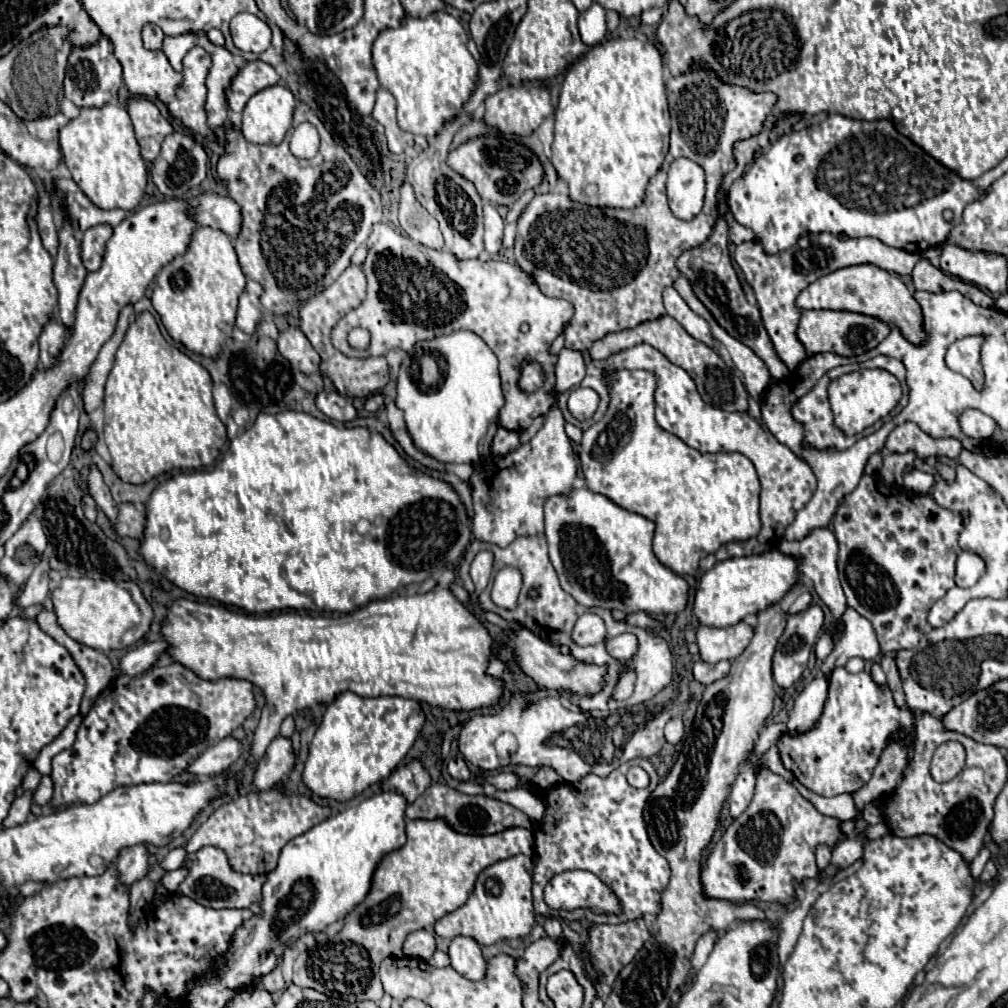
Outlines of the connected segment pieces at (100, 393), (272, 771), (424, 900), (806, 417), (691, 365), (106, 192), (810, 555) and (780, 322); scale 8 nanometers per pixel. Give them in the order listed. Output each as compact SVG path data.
M124 306L122 312L120 312L120 318L118 318L118 326L116 326L116 332L112 334L112 338L102 346L96 362L92 364L90 372L88 372L88 378L86 378L86 384L84 384L84 390L82 390L82 400L84 400L84 410L88 414L92 414L104 400L104 384L106 384L106 378L112 370L112 364L114 364L114 354L116 350L120 348L122 344L122 338L128 330L128 320L130 316L134 314L132 306Z
M276 736L254 770L254 778L252 778L254 792L272 790L284 776L292 772L294 760L296 758L292 752L292 742L288 738Z
M406 818L405 824L408 842L380 860L368 896L346 914L342 930L296 958L294 984L346 1002L378 1002L384 996L382 982L378 980L380 962L390 956L404 956L402 944L406 934L432 928L444 914L460 908L486 866L516 854L532 856L534 852L534 834L528 828L508 828L492 836L466 836L450 830L444 820Z
M838 366L830 370L806 396L798 400L798 404L792 406L792 417L803 425L805 430L805 442L816 448L850 448L858 438L868 436L882 428L884 422L876 422L858 436L846 436L836 424L834 414L830 412L830 400L826 400L826 388L830 386L830 380L836 380L838 376L850 372L852 366Z
M662 316L658 320L652 320L652 322L642 322L638 324L636 328L630 328L630 330L620 330L620 332L612 332L612 334L606 334L602 340L596 340L590 348L590 358L594 360L602 360L602 358L608 358L610 354L614 352L620 352L620 350L626 350L626 348L632 348L636 344L650 344L654 346L656 350L660 350L672 364L684 368L692 380L696 382L698 386L698 392L702 396L702 400L710 406L716 406L720 410L726 410L726 412L746 412L748 410L748 392L742 384L742 378L738 376L738 372L728 366L710 346L706 346L704 342L698 342L694 340L674 318L670 316Z
M118 104L80 108L80 114L60 130L60 148L74 182L98 208L122 208L128 212L140 204L148 182L148 168L140 156L126 108Z
M814 530L810 536L806 536L804 540L787 541L782 539L778 546L778 550L786 556L794 556L798 560L798 572L806 578L810 578L814 582L814 588L818 592L818 596L822 598L822 602L830 608L832 612L832 620L840 622L842 612L846 612L848 604L846 604L846 596L842 592L840 580L838 580L838 568L836 568L836 560L838 560L838 542L836 536L830 530Z
M810 234L810 236L802 236L792 248L788 248L780 254L774 254L774 256L764 254L762 246L758 242L742 242L740 246L736 246L734 260L742 268L746 282L752 286L752 290L756 294L764 328L772 340L772 346L774 346L778 358L786 364L788 372L794 372L794 368L798 368L798 364L802 364L802 360L806 360L804 346L800 344L800 340L796 336L800 310L794 306L794 300L808 284L812 284L814 280L818 280L830 272L836 272L846 266L856 266L856 264L874 264L886 272L908 276L908 274L912 274L916 262L920 260L920 254L890 248L870 236L840 240L834 234Z

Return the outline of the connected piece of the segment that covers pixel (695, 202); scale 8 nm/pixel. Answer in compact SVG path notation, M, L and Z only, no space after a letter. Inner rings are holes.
M678 158L670 164L668 172L668 202L674 216L680 220L692 220L702 212L706 174L700 164L690 158Z

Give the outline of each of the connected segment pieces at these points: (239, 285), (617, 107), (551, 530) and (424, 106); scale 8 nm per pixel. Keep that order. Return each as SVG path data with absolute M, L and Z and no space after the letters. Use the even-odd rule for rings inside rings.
M198 226L190 238L188 250L166 264L156 276L152 306L176 342L204 356L216 356L234 328L238 296L244 286L246 278L230 238L222 230Z
M610 38L606 42L600 42L592 46L584 56L580 56L566 72L558 106L556 106L556 126L554 126L554 144L552 144L552 164L558 170L558 176L570 184L570 198L576 202L584 202L590 206L600 208L634 208L642 202L644 190L648 180L660 170L664 162L664 146L670 138L670 112L668 112L668 98L666 98L666 86L664 86L664 64L662 54L654 46L654 42L640 42L638 38Z
M572 488L566 494L552 496L544 504L546 512L546 538L550 548L550 562L560 578L562 588L574 596L582 606L600 606L608 610L648 612L648 614L678 614L688 600L688 584L684 578L658 562L652 552L654 524L640 516L616 506L610 498L590 492L588 488Z
M446 10L426 18L404 16L398 28L384 28L372 46L372 62L382 88L390 90L398 104L398 126L420 136L434 136L442 122L454 120L476 86L476 60L466 48L468 36L462 24Z

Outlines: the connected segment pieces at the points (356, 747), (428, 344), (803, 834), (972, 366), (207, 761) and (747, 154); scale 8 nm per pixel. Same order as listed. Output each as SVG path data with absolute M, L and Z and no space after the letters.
M354 692L340 694L324 712L322 722L310 742L308 748L308 762L304 764L302 780L304 786L314 792L320 798L336 800L336 802L348 802L354 796L362 794L372 784L378 784L386 780L392 770L400 764L400 760L406 756L406 752L416 742L420 728L424 724L422 708L416 700L406 700L400 696L378 696L378 698L360 698Z
M458 330L446 336L436 336L434 340L418 342L400 366L396 406L404 412L406 428L414 446L442 464L482 466L490 458L492 440L500 428L498 412L502 404L504 396L498 376L498 358L480 336L474 336L474 332Z
M760 768L756 780L756 792L750 806L738 818L732 820L732 824L726 828L722 838L708 854L706 864L702 864L702 874L700 874L702 894L706 898L726 900L732 904L762 900L762 902L776 902L786 906L796 900L794 880L802 884L802 880L806 878L820 876L820 870L816 866L816 848L820 844L834 848L842 838L844 836L838 818L820 814L788 780L774 774L770 768Z
M964 336L956 340L948 354L946 364L954 370L964 374L966 378L974 378L974 384L980 388L984 382L984 372L980 364L980 350L982 350L984 336Z
M224 738L218 744L206 748L206 752L202 752L202 756L198 756L198 760L194 760L188 766L188 772L194 776L218 776L224 770L228 770L236 760L240 760L242 756L242 744L234 738Z
M754 138L750 140L738 140L738 144L734 144L734 162L736 162L736 168L732 172L728 172L722 180L722 190L728 190L730 184L742 176L746 164L752 160L754 156L754 148L760 148L758 146L758 140L754 142Z

